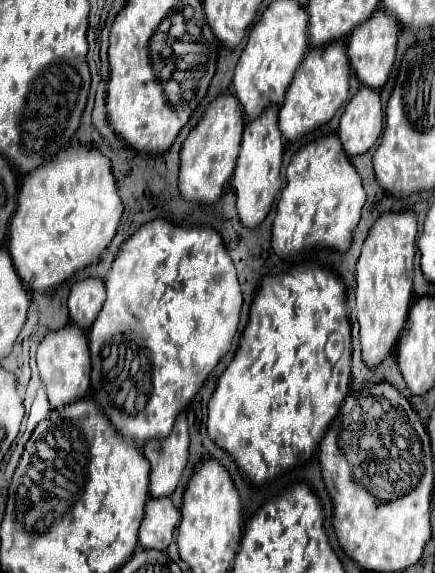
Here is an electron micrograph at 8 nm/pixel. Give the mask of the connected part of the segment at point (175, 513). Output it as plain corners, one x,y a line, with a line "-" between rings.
148,498
144,506
144,518
138,532
142,548
166,550
172,542
172,532
180,520
180,510
170,498

